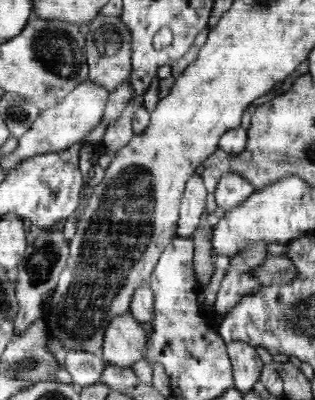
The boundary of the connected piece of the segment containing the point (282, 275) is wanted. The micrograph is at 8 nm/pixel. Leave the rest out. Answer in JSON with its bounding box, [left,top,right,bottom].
[253,242,298,285]

